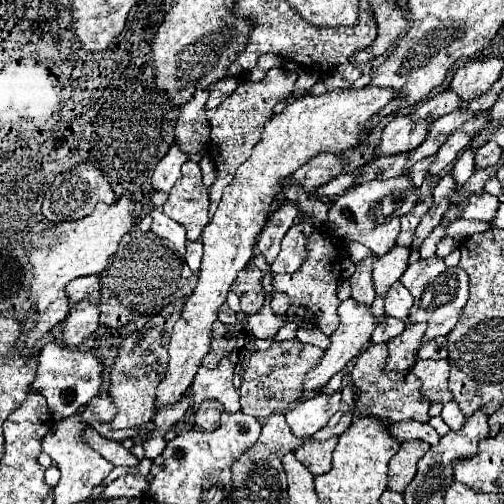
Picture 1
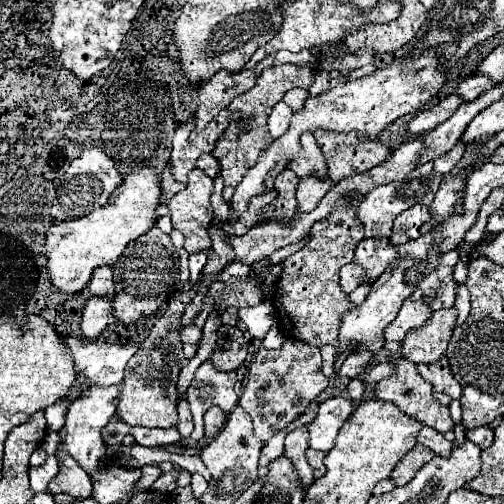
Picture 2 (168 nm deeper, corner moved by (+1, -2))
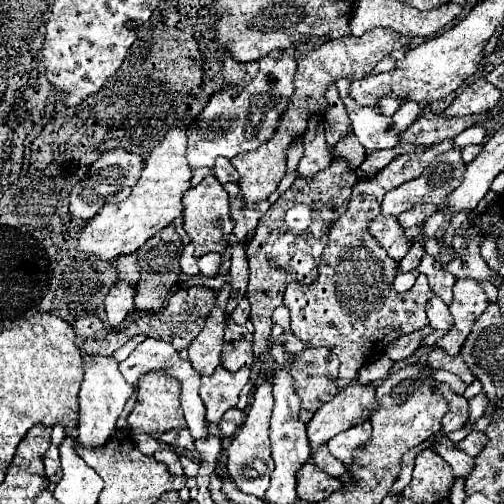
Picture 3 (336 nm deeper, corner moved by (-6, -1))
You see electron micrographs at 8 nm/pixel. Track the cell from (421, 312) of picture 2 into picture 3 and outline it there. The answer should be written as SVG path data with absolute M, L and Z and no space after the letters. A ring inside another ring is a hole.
M432 297L428 301L428 307L426 307L426 313L428 313L428 327L432 329L450 329L452 327L452 317L448 313L448 305L440 299L440 297Z

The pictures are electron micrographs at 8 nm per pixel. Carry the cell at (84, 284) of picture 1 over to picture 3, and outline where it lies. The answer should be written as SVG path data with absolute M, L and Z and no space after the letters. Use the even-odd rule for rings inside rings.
M122 255L116 259L116 273L118 273L118 279L120 281L126 281L126 283L132 283L136 285L140 275L138 275L138 265L136 265L136 255Z

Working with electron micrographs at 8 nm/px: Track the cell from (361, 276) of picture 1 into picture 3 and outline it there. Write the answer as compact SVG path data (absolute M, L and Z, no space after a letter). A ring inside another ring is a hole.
M378 215L370 223L370 233L374 239L378 239L380 247L398 263L410 249L410 241L404 235L404 229L400 227L398 219L394 217L382 217Z

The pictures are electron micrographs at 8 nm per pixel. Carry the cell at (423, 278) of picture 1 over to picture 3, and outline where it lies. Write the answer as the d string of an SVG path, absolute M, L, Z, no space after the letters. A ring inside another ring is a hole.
M424 255L420 265L418 265L418 271L424 273L428 277L428 285L430 289L434 291L434 295L438 295L444 303L452 303L452 287L456 283L456 279L442 267L436 265L436 261L432 259L432 255Z

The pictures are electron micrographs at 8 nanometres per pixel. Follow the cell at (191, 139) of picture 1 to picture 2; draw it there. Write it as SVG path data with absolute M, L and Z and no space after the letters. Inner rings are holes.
M243 68L241 72L221 70L203 82L199 90L199 108L195 114L197 132L201 132L225 106L231 104L235 96L247 92L255 84L255 72Z

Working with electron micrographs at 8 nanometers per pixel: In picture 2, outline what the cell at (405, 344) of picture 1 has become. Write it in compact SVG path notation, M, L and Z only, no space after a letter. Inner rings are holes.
M455 306L433 312L429 324L425 324L421 332L409 332L409 336L403 340L403 348L401 348L403 358L415 364L435 362L445 354L455 324L457 324Z

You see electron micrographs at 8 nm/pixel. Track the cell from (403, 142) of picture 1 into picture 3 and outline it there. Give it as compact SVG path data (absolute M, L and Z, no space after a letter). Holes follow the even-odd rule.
M478 79L472 85L468 85L462 91L462 95L458 95L444 113L448 117L478 115L490 111L500 99L502 99L502 91L498 91L494 85L486 83L484 79Z

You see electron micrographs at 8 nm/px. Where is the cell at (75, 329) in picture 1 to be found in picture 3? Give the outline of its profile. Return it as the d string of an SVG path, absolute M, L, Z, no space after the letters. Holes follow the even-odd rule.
M122 281L116 283L104 301L108 325L118 325L132 309L134 309L134 287Z

